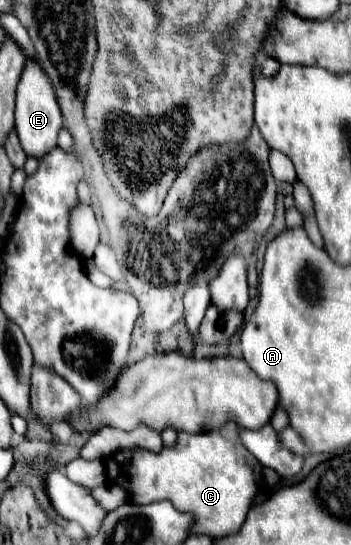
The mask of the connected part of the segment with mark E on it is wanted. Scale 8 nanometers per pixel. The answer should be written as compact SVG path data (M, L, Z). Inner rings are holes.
M28 59L16 93L16 131L26 155L38 159L44 157L48 151L52 151L56 147L56 137L60 127L62 127L62 115L52 81L48 79L44 67L40 67L40 61Z

